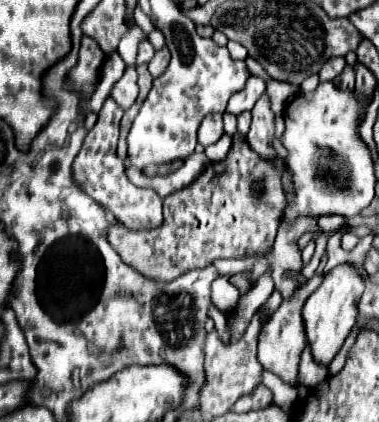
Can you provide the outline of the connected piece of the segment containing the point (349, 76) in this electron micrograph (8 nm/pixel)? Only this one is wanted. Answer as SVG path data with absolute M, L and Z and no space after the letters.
M347 65L345 71L339 77L335 77L333 83L335 83L335 87L339 87L343 91L353 91L353 87L355 87L355 73L351 73L351 67Z

